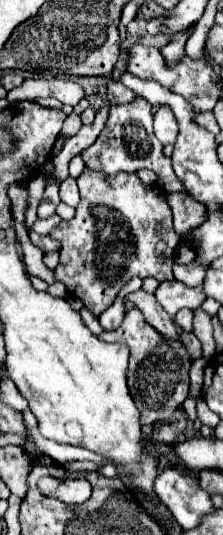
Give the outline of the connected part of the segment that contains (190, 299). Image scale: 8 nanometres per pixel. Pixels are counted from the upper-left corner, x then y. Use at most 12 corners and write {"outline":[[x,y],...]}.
{"outline":[[163,281],[155,293],[161,307],[175,323],[179,309],[197,309],[207,299],[201,285],[187,287],[177,281]]}

